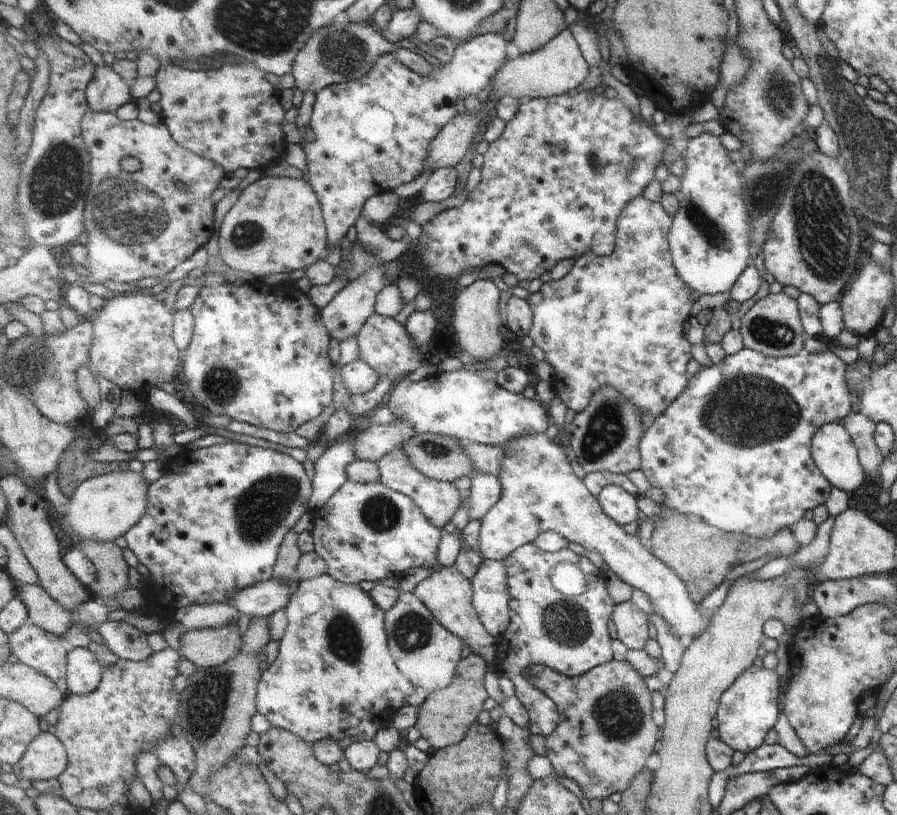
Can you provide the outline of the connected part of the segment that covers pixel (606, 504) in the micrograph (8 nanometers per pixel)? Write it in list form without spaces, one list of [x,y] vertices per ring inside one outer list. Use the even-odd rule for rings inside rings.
[[[606,486],[598,499],[605,514],[608,514],[617,524],[624,526],[642,520],[642,513],[637,506],[637,495],[629,494],[622,486]]]

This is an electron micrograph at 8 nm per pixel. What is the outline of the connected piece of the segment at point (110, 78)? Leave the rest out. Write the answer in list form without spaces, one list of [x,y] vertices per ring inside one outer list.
[[[111,66],[96,67],[96,77],[87,90],[90,110],[115,113],[133,100],[130,87],[131,82],[119,76]]]

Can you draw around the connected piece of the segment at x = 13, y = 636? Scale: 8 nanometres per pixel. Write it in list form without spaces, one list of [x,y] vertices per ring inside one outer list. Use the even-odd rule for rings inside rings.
[[[29,620],[8,635],[12,653],[18,660],[46,674],[64,695],[69,695],[69,648],[59,635],[53,634]]]

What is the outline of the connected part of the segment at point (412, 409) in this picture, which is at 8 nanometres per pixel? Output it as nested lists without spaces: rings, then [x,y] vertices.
[[[465,368],[452,373],[437,372],[419,382],[405,378],[392,386],[386,403],[396,417],[407,421],[419,435],[449,435],[484,445],[503,446],[517,435],[535,431],[545,433],[551,426],[547,406],[536,398],[527,400],[523,395],[505,390],[495,380],[484,379],[481,374]]]

